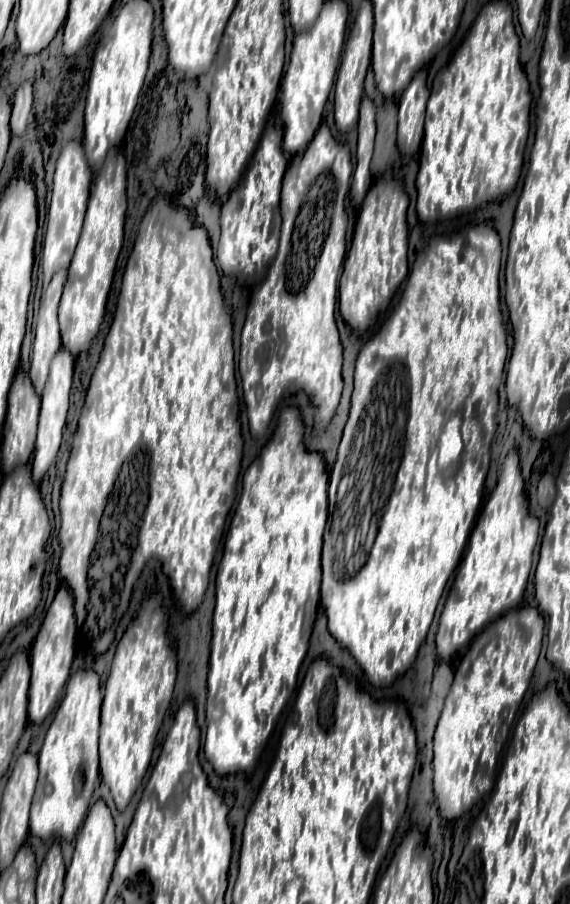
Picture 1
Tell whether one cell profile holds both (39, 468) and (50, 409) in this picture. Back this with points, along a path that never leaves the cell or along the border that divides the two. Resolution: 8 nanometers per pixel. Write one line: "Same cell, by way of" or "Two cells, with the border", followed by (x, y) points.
Same cell, by way of (47, 439)

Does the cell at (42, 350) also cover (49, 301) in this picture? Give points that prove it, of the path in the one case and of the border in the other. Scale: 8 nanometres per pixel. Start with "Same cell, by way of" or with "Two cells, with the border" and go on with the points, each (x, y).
Same cell, by way of (42, 334)

